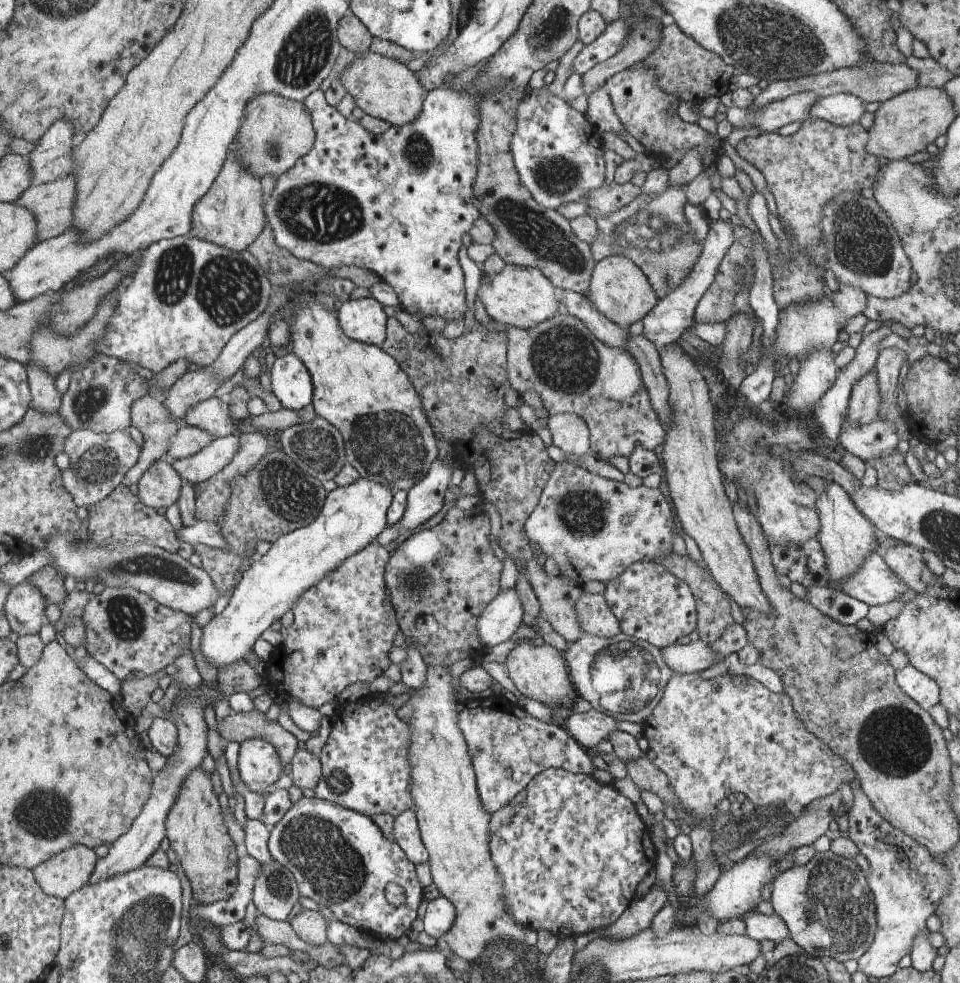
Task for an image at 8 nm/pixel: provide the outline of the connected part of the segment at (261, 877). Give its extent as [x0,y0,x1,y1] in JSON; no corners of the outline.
[253,862,298,921]

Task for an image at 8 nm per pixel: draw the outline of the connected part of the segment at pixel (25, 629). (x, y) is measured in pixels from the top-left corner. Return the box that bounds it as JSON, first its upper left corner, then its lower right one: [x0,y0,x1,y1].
[3,578,46,636]

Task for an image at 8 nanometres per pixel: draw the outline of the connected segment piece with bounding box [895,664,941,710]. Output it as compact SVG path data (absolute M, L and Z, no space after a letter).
M909 664L895 670L895 679L898 686L924 710L930 710L940 702L941 688L938 683L921 670L914 668L914 665Z

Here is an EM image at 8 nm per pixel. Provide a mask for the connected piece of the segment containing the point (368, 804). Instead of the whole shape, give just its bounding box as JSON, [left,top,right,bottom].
[314,692,415,817]

